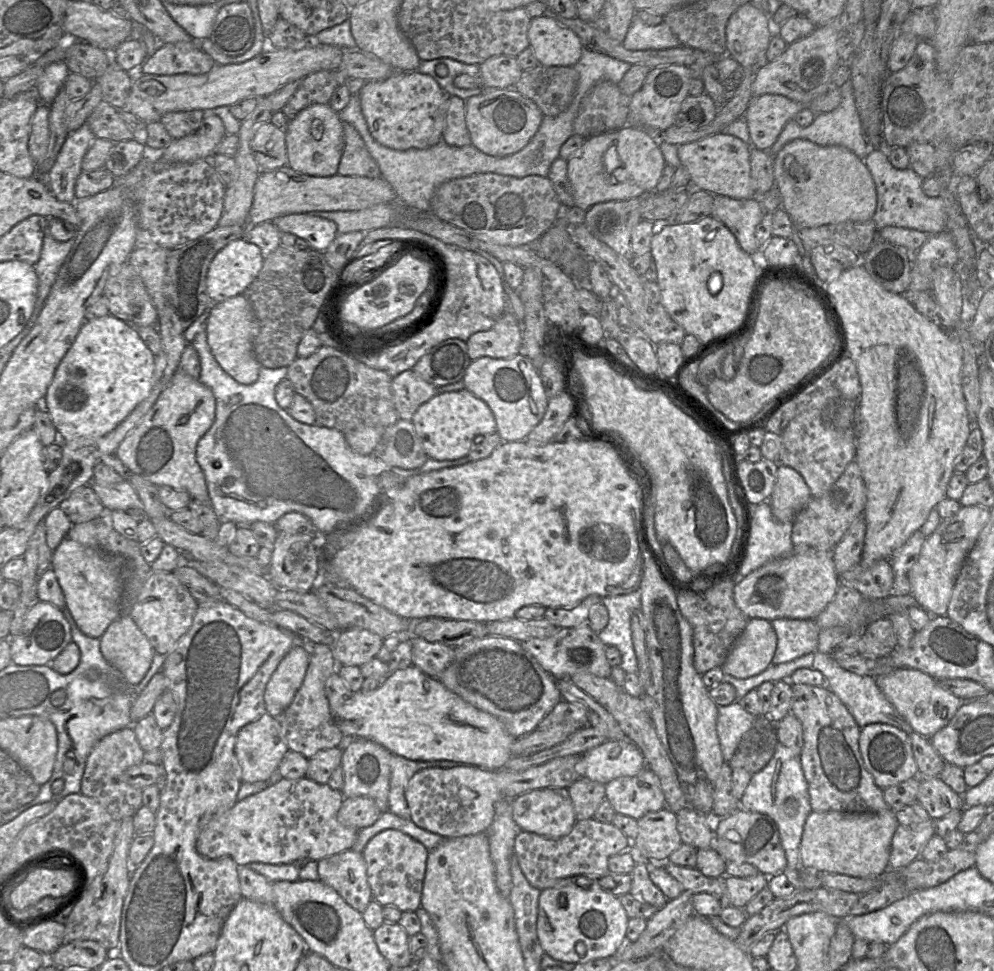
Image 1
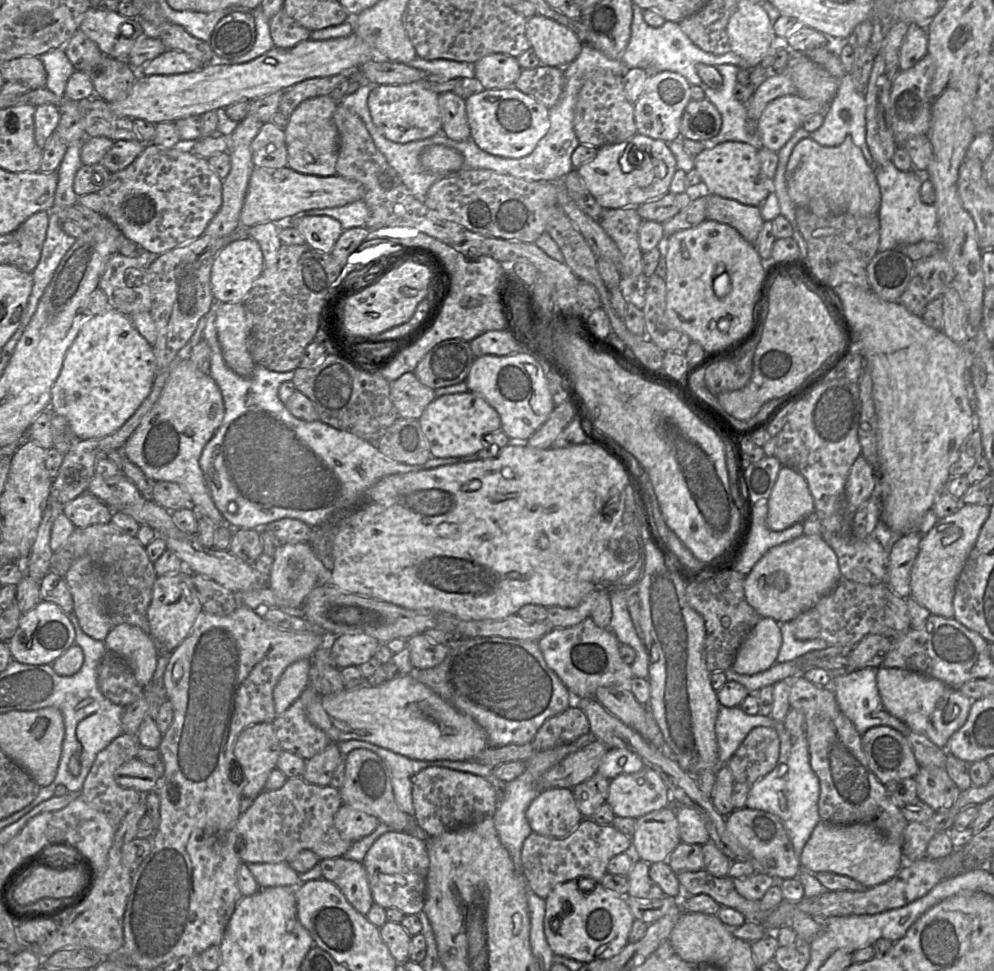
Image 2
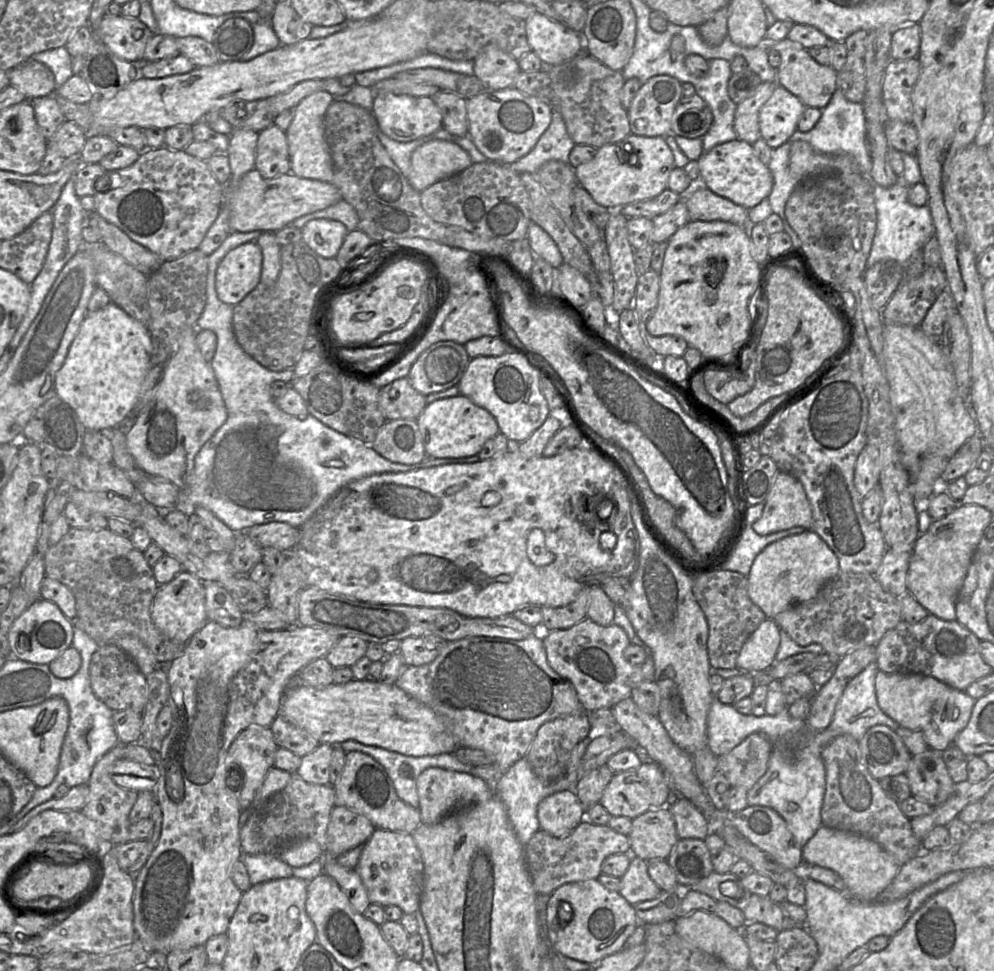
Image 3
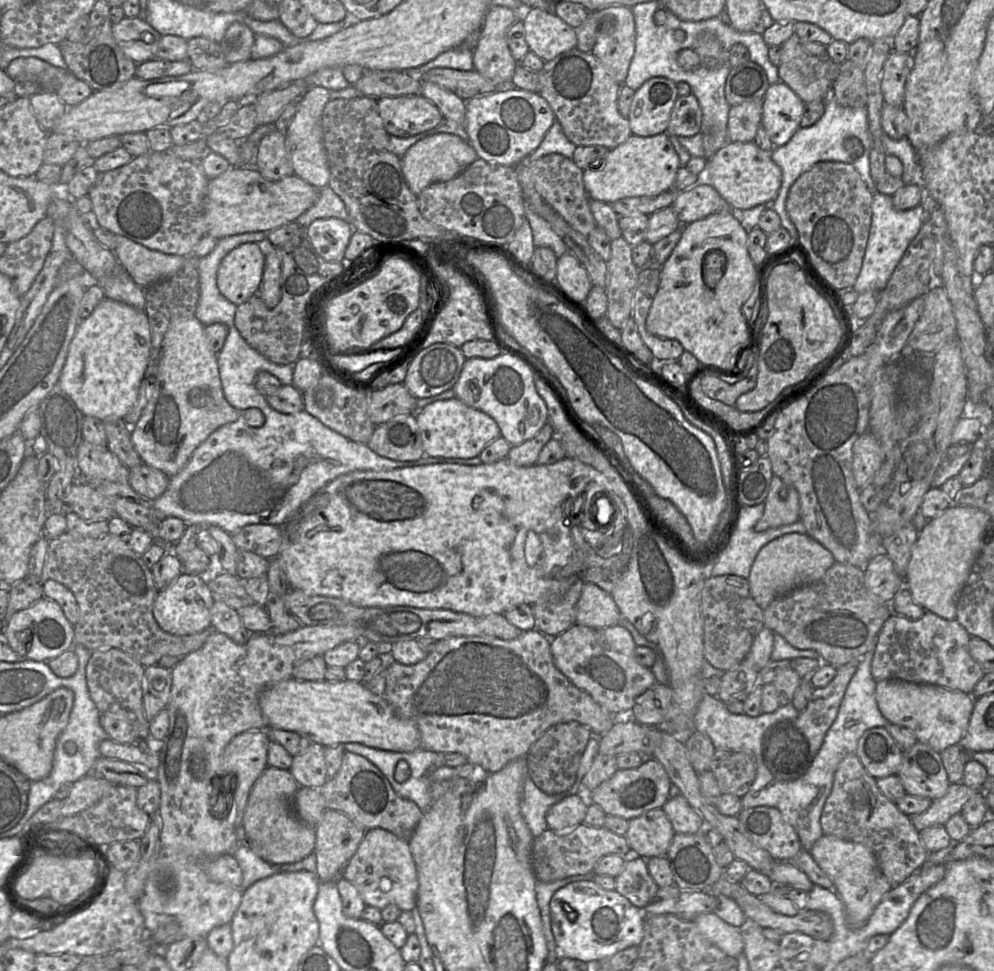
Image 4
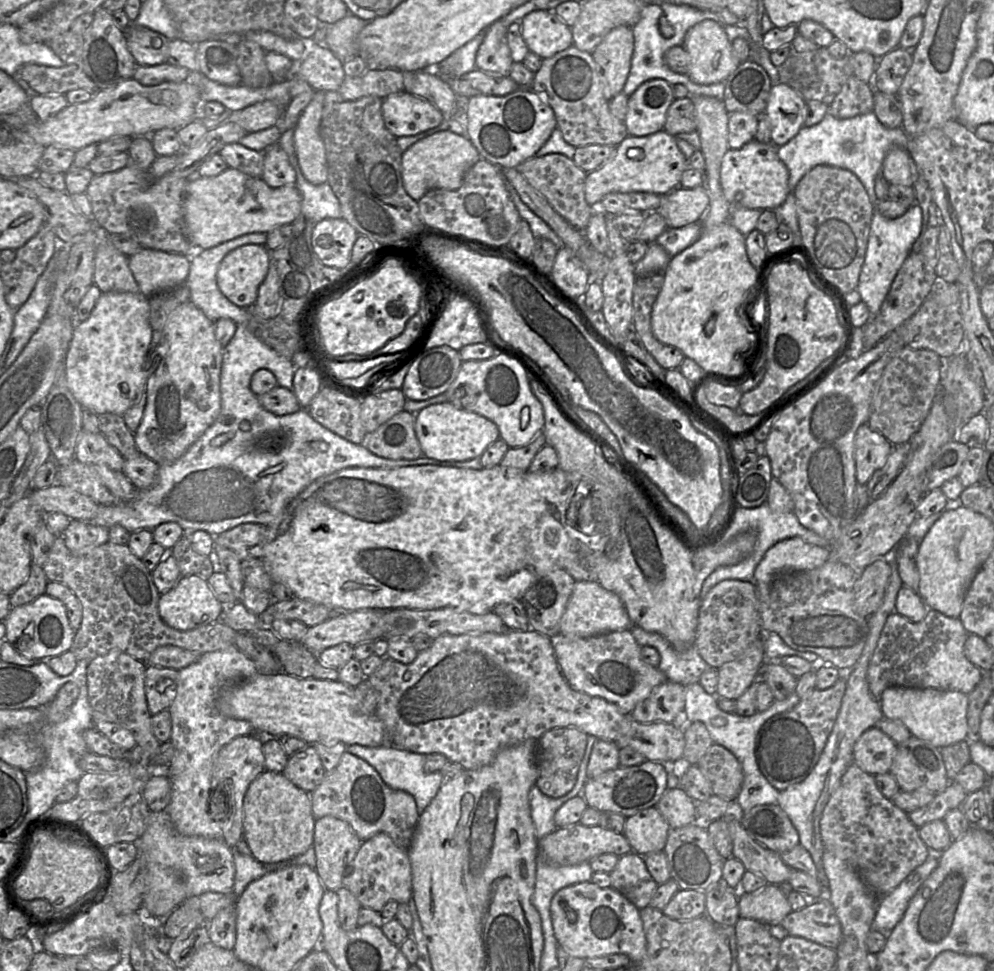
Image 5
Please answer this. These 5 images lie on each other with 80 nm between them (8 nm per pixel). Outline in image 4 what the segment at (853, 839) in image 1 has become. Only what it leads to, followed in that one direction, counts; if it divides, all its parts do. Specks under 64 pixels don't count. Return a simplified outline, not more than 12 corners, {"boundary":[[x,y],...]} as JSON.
{"boundary":[[823,835],[809,851],[850,929],[893,888],[866,846]]}

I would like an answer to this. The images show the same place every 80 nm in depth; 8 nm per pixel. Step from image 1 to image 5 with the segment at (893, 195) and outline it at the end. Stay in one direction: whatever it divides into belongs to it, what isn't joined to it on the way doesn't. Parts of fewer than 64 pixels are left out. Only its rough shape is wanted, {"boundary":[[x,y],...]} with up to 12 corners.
{"boundary":[[914,203],[894,219],[874,208],[856,287],[878,313],[921,233]]}

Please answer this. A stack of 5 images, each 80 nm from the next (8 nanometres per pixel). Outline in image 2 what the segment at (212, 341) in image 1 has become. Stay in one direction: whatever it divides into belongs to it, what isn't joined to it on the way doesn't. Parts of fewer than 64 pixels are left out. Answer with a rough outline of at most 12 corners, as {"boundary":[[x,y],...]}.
{"boundary":[[243,303],[220,304],[215,325],[227,366],[250,376]]}

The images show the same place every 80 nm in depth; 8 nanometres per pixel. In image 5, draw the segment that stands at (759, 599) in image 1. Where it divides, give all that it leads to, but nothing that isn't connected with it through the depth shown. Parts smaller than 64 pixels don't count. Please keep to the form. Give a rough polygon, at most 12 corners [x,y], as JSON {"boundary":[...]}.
{"boundary":[[784,539],[767,550],[753,582],[780,573],[812,570],[828,547]]}

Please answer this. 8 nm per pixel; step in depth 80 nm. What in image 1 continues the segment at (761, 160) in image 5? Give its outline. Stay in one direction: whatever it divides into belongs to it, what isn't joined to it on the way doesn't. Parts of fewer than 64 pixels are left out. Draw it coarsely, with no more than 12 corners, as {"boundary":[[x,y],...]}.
{"boundary":[[720,132],[677,146],[692,188],[756,197],[751,142]]}

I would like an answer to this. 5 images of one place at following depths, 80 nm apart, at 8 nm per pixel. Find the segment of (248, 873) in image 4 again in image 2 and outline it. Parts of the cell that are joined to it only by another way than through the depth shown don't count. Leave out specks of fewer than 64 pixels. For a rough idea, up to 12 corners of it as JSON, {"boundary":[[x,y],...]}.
{"boundary":[[288,862],[246,863],[260,889],[300,884]]}

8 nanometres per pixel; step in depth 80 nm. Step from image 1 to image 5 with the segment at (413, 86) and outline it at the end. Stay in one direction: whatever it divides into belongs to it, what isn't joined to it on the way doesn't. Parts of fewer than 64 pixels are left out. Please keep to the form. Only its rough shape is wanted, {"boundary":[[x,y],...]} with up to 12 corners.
{"boundary":[[407,91],[384,98],[382,116],[396,138],[444,120],[434,104]]}

